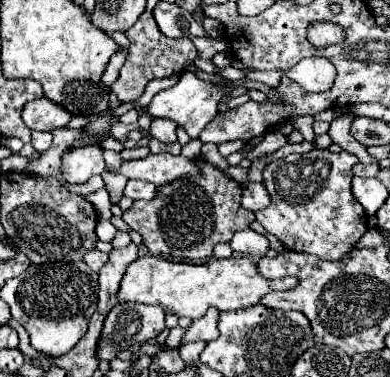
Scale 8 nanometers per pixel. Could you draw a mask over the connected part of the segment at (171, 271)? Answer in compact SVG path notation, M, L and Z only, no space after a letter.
M145 255L135 259L127 265L127 271L121 279L121 287L117 291L119 303L145 303L145 305L159 305L165 313L173 313L177 317L191 317L199 319L205 311L213 305L219 311L237 311L257 305L259 299L273 291L285 291L293 287L297 279L283 277L283 279L263 279L255 271L255 261L249 257L229 257L229 259L215 259L211 257L203 265L189 265L189 263L173 263L161 257Z

